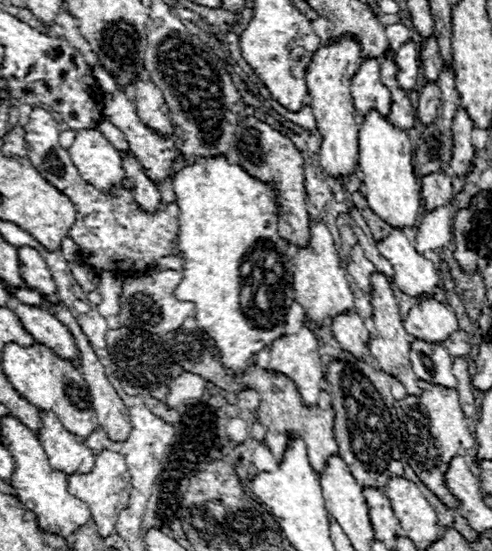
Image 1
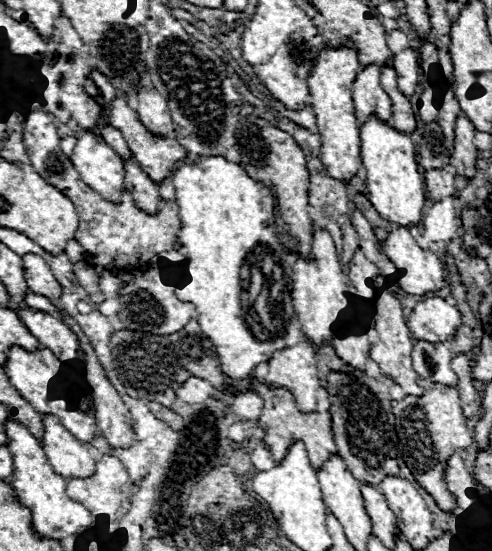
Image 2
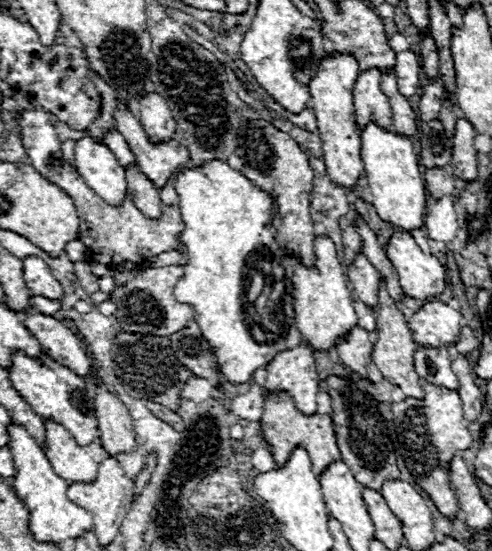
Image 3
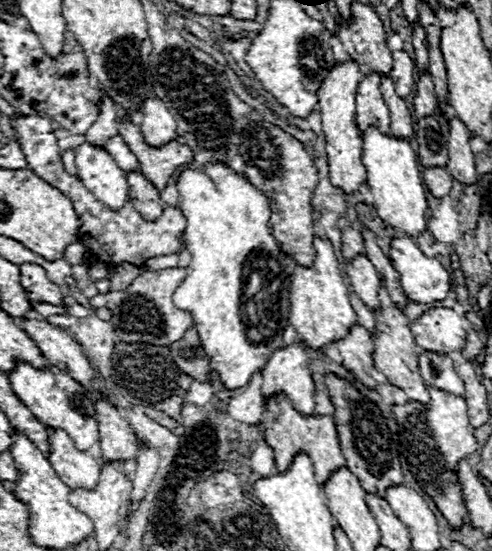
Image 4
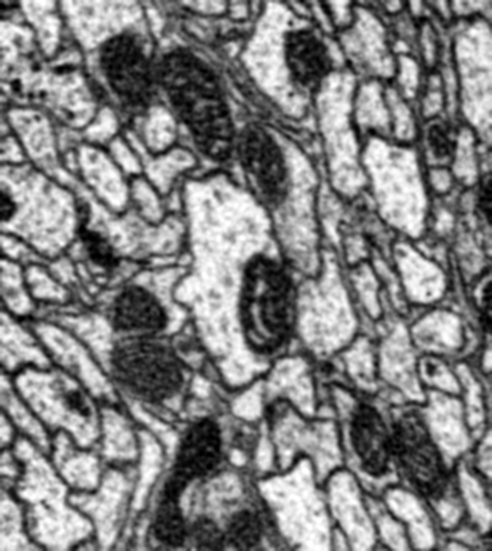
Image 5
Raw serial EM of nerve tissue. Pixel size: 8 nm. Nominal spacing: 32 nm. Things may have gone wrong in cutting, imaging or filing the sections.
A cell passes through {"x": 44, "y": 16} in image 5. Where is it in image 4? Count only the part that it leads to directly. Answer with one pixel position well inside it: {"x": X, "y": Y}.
{"x": 39, "y": 1}

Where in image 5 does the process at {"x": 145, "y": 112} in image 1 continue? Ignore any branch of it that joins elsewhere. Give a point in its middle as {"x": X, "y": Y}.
{"x": 160, "y": 128}

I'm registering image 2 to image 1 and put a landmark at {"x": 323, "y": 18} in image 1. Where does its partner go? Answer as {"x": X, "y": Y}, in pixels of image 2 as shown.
{"x": 323, "y": 15}

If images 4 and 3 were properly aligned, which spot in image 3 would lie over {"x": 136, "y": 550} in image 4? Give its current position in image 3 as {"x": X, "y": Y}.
{"x": 138, "y": 549}

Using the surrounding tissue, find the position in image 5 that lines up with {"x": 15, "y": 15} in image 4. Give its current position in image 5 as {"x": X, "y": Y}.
{"x": 10, "y": 7}

